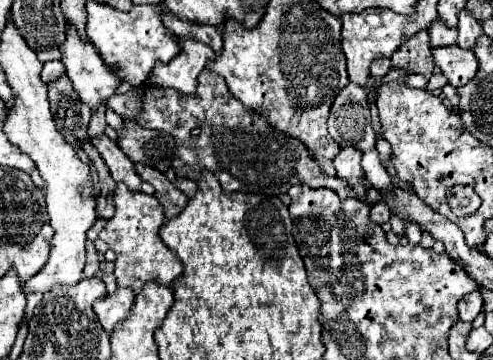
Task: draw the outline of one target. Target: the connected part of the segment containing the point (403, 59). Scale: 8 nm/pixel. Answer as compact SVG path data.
M423 29L421 33L405 41L401 47L397 47L391 57L391 63L397 69L407 69L411 73L421 73L425 77L431 77L435 69L435 61L431 57L429 31Z

